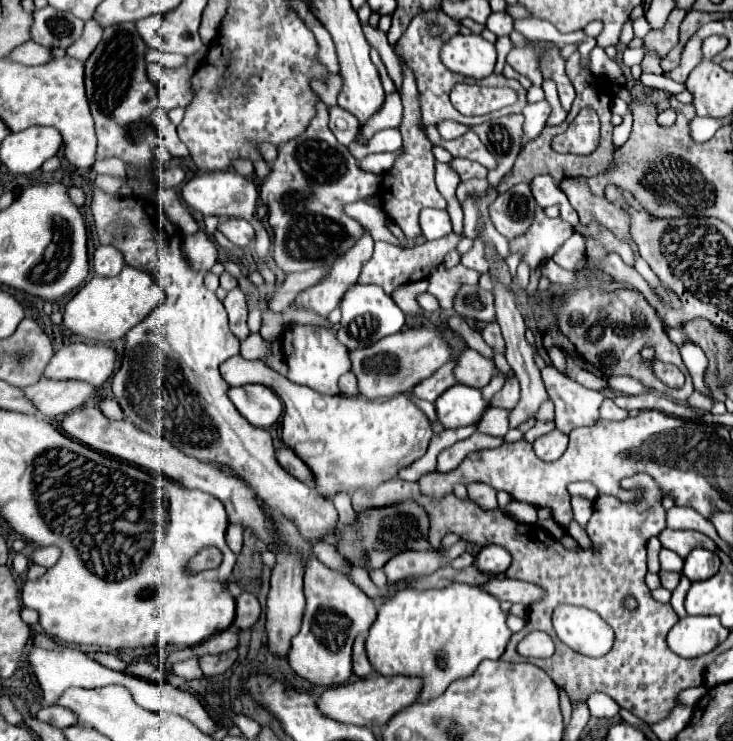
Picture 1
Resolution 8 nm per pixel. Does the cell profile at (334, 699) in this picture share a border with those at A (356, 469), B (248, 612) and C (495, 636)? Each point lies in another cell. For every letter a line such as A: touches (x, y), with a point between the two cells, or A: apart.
A: apart
B: apart
C: touches (404, 675)

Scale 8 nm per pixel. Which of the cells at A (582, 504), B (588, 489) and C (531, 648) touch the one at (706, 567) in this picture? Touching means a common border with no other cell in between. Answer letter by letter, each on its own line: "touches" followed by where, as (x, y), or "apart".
A: apart
B: apart
C: apart

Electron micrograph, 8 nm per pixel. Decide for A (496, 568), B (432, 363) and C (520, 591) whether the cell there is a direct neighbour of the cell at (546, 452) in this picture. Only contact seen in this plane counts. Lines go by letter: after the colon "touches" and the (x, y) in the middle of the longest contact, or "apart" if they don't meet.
A: apart
B: apart
C: apart

